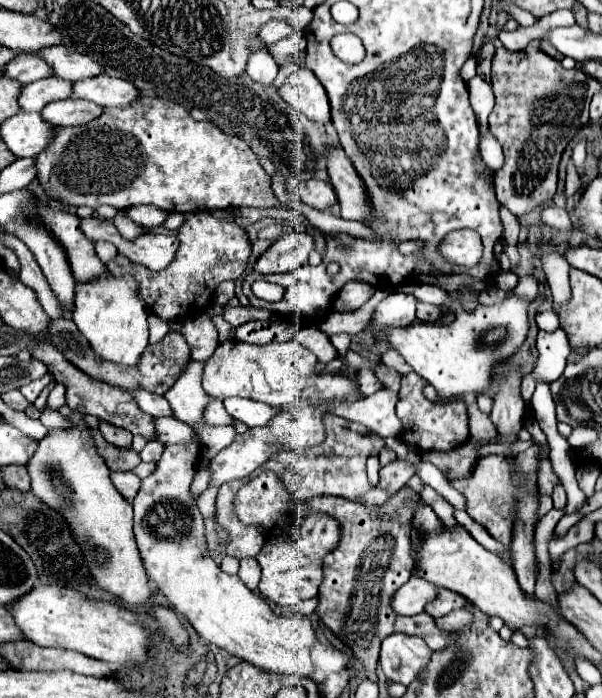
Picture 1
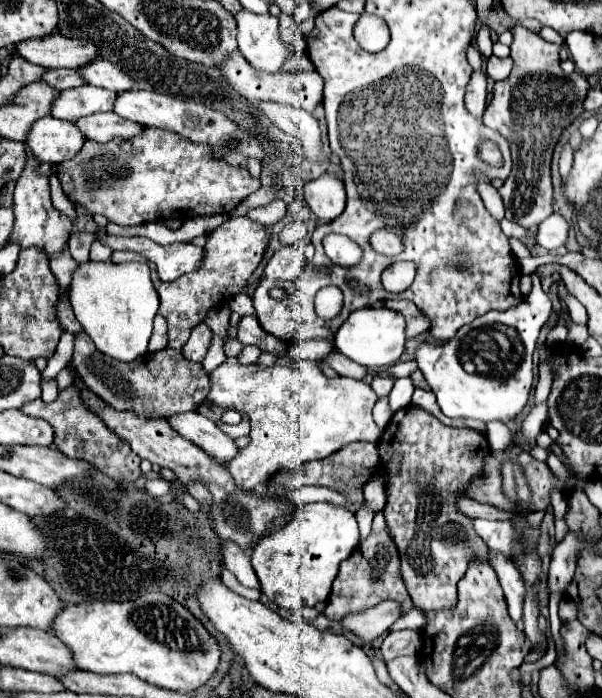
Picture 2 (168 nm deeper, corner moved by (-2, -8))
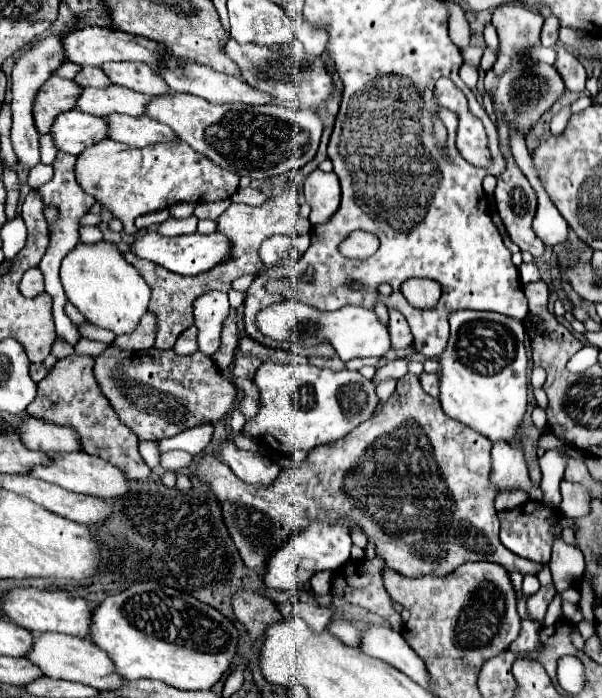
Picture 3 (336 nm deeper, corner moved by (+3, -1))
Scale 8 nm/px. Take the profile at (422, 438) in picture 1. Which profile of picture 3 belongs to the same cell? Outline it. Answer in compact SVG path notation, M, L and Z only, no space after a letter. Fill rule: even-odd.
M405 374L397 380L395 392L389 400L381 402L371 416L371 420L363 422L351 434L335 442L333 446L321 446L309 452L307 460L297 468L285 468L279 480L269 488L253 488L241 482L227 464L223 464L215 456L203 456L197 476L211 486L223 506L223 518L229 528L229 534L241 552L243 562L249 568L263 570L267 564L267 556L271 556L299 526L303 526L303 518L311 512L319 512L319 518L331 518L339 522L347 522L349 532L355 528L363 528L367 540L375 544L375 552L383 556L387 566L397 572L415 578L421 574L437 574L443 576L453 572L457 566L465 562L497 562L509 572L519 572L523 576L537 576L541 566L537 562L527 562L525 558L515 558L511 550L499 546L499 520L495 518L495 492L491 492L491 442L479 432L455 422L443 414L439 400L429 396L419 382L419 376ZM363 490L397 490L389 496L363 494Z

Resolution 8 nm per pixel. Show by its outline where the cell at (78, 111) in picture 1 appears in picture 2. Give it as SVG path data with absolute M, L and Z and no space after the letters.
M96 113L92 117L80 117L80 121L76 121L76 127L80 129L80 133L84 133L86 139L98 143L106 143L114 137L130 139L142 131L142 125L122 119L116 113Z

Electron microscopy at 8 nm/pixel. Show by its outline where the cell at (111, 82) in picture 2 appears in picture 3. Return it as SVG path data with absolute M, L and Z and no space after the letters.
M107 62L101 66L101 70L111 78L113 84L147 96L163 96L171 92L165 80L141 62Z

